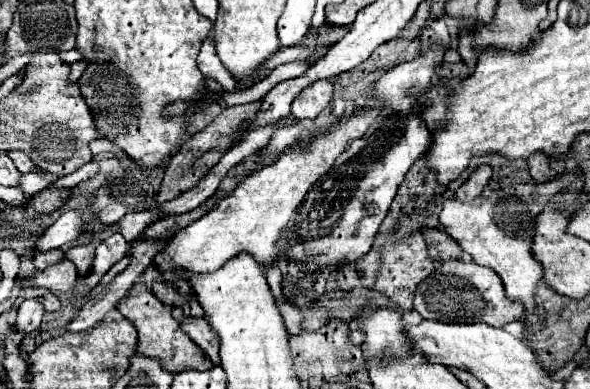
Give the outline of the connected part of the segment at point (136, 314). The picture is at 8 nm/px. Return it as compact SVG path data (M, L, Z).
M143 281L135 283L131 287L131 291L121 299L121 303L117 305L119 313L129 319L137 333L139 333L139 339L137 339L137 351L141 355L147 355L147 357L159 357L163 367L167 371L173 371L173 373L181 373L181 371L187 371L187 369L211 369L211 361L203 359L201 355L201 349L189 339L187 333L183 333L183 329L179 327L177 319L171 315L171 309L165 307L149 289Z

